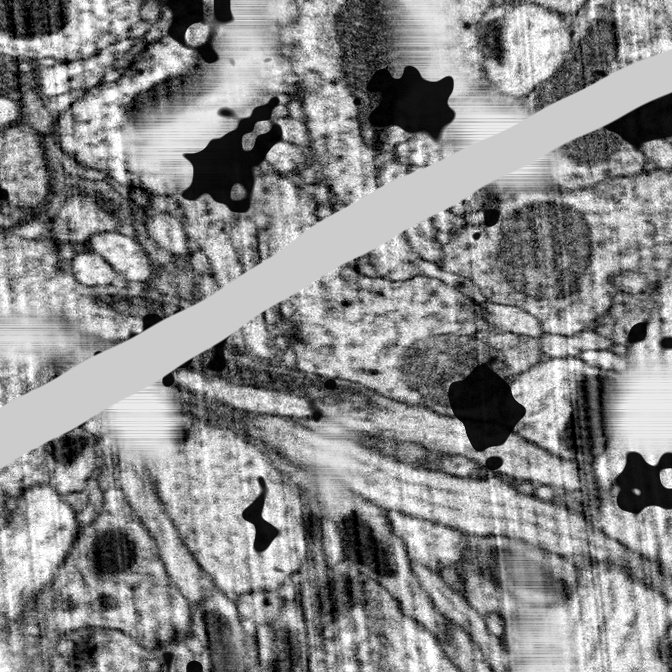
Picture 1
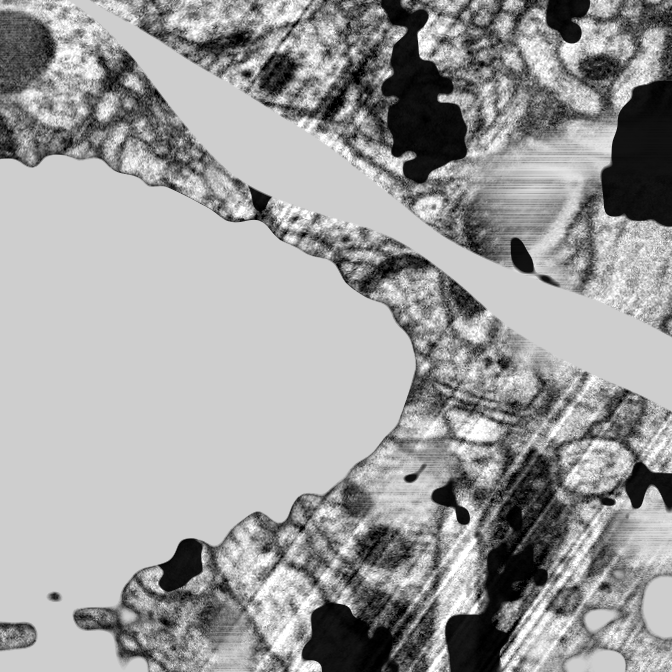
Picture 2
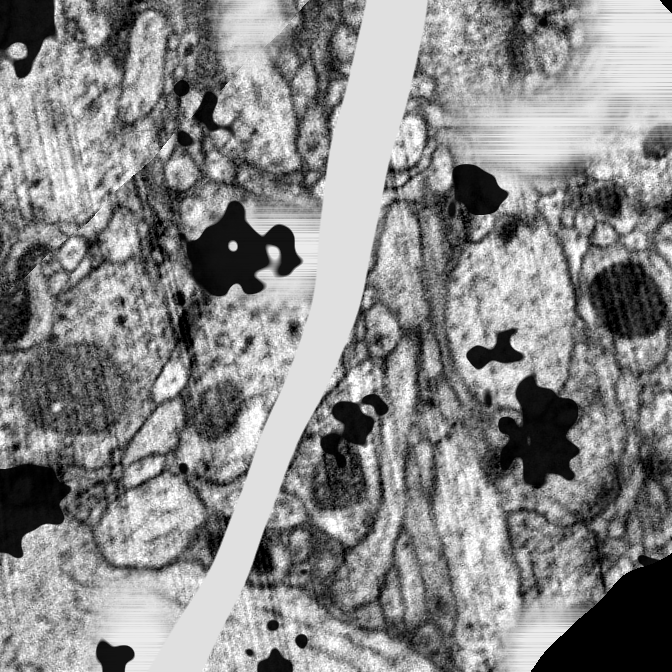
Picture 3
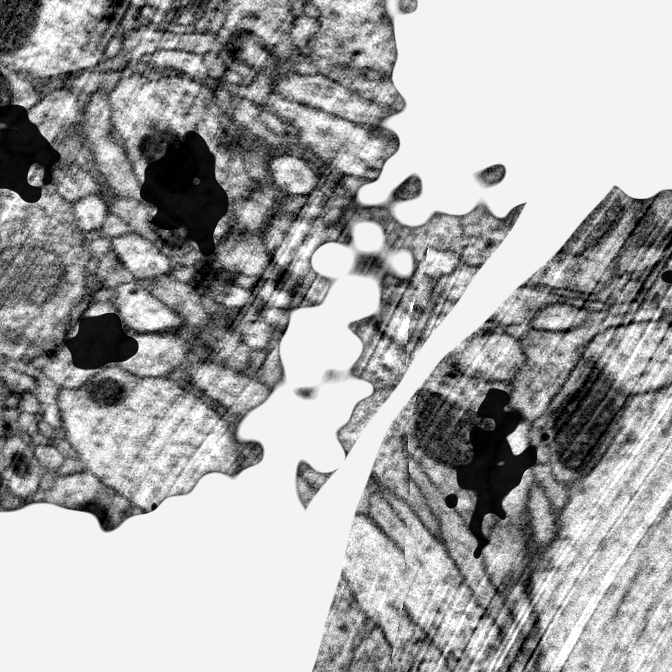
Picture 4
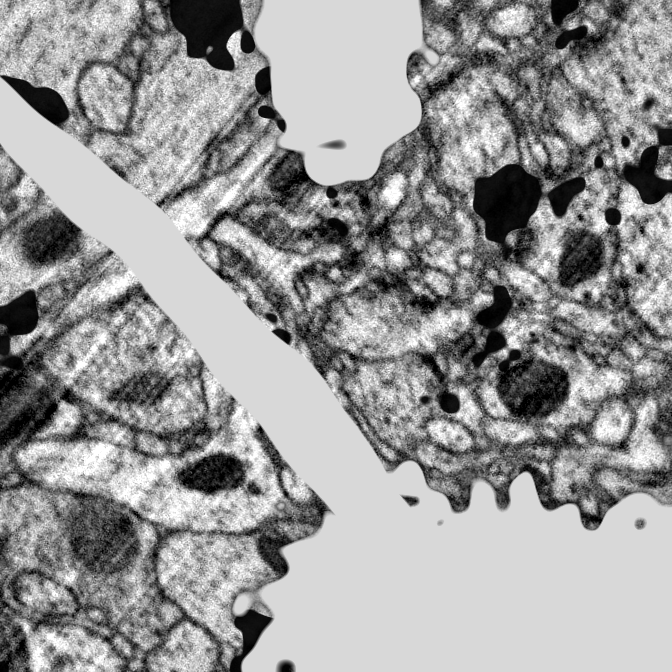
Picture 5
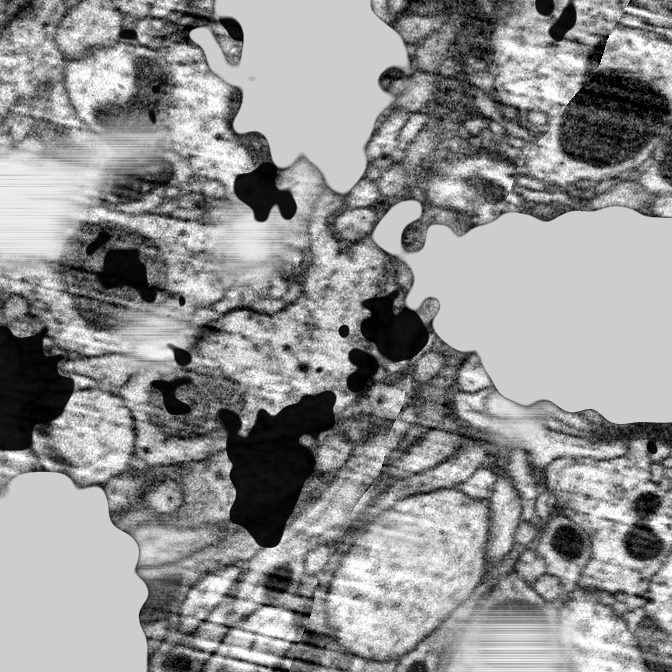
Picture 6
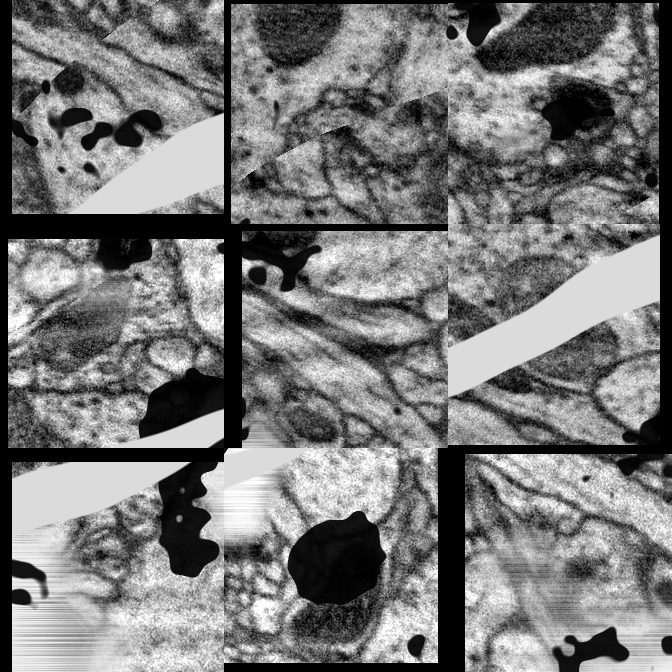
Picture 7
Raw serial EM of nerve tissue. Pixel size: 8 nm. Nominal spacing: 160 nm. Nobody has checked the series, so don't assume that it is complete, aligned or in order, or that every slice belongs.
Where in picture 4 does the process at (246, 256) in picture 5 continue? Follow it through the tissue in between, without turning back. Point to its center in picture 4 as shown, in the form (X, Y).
(555, 317)

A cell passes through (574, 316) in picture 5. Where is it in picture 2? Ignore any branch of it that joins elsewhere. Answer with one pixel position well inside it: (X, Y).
(239, 207)

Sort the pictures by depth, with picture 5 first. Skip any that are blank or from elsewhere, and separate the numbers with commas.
5, 2, 4, 3, 6, 1, 7

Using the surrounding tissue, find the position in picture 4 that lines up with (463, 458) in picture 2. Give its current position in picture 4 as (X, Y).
(522, 345)

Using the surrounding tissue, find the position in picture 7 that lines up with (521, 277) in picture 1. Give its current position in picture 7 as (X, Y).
(427, 217)

